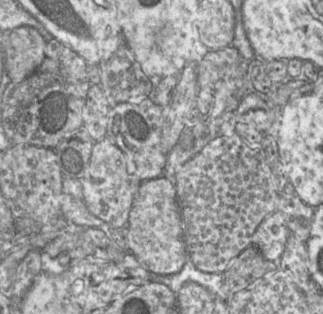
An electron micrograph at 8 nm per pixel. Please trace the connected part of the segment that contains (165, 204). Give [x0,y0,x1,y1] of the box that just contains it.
[127,176,188,275]

